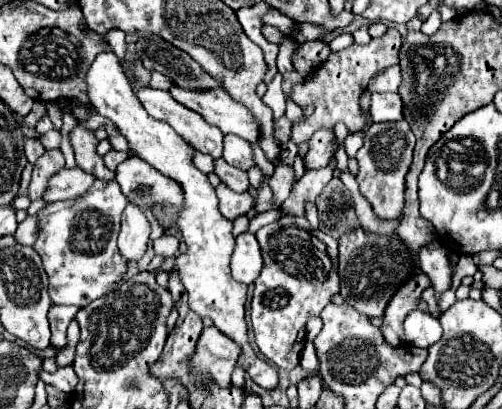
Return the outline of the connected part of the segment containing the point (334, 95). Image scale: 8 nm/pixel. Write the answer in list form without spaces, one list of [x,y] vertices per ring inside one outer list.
[[[389,26],[389,30],[381,38],[373,38],[365,46],[353,44],[345,50],[339,50],[339,52],[331,54],[327,58],[325,66],[321,66],[321,70],[317,70],[317,74],[313,74],[313,78],[309,82],[293,88],[293,100],[299,106],[315,104],[315,112],[313,112],[313,116],[309,116],[309,118],[305,118],[305,120],[301,120],[293,126],[291,140],[293,142],[305,142],[313,136],[315,130],[321,130],[321,128],[333,130],[333,126],[337,122],[345,122],[349,132],[357,132],[357,130],[365,128],[367,122],[365,122],[363,112],[359,110],[359,98],[365,92],[367,82],[379,70],[385,70],[387,66],[397,64],[399,46],[401,46],[401,36],[393,26]]]

